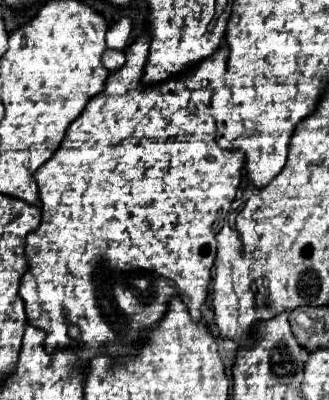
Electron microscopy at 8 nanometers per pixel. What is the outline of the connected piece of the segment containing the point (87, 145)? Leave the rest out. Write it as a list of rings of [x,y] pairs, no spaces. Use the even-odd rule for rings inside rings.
[[[143,33],[127,51],[125,51],[125,65],[117,71],[113,71],[107,79],[105,89],[95,95],[83,113],[69,125],[65,139],[61,147],[55,151],[55,155],[35,171],[35,179],[39,185],[39,197],[43,203],[43,217],[37,231],[33,231],[27,237],[27,261],[29,269],[21,279],[21,297],[25,301],[27,311],[27,323],[45,331],[45,347],[49,351],[59,349],[73,349],[79,367],[87,369],[87,363],[91,363],[91,355],[99,355],[99,351],[107,351],[107,355],[127,355],[127,351],[135,351],[135,343],[139,343],[139,331],[147,331],[147,327],[153,327],[163,319],[167,313],[167,301],[173,297],[179,297],[191,315],[191,319],[201,321],[201,305],[207,301],[207,285],[211,281],[211,267],[217,253],[217,241],[215,235],[221,229],[221,219],[225,219],[227,211],[231,209],[231,203],[237,195],[241,177],[243,177],[243,153],[239,151],[227,151],[219,149],[215,141],[215,119],[209,113],[211,97],[213,97],[213,85],[215,81],[223,79],[225,73],[225,61],[227,61],[227,45],[221,45],[221,49],[199,63],[199,67],[191,69],[189,73],[169,79],[165,83],[157,85],[141,85],[143,67],[149,55],[149,33]]]

